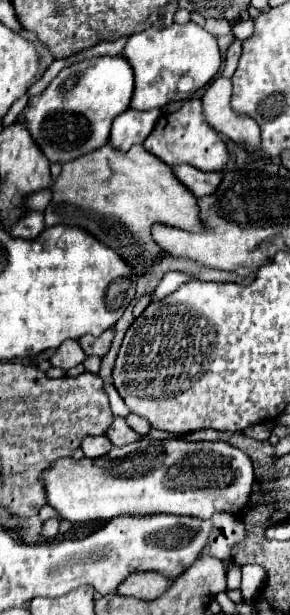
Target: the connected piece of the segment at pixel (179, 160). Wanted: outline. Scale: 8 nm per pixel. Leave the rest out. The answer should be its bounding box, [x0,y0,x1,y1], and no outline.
[144,99,228,171]

